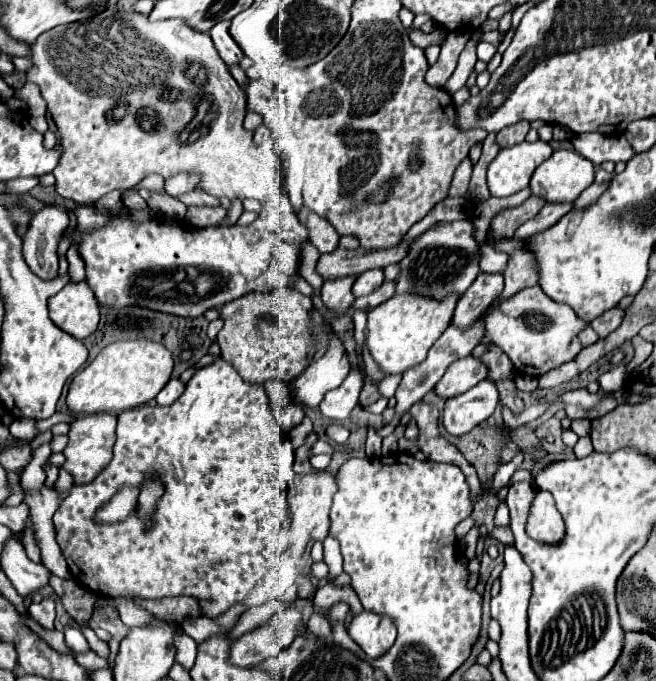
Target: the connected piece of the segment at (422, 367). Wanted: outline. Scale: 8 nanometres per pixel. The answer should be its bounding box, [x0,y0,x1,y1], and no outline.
[376,322,481,438]

